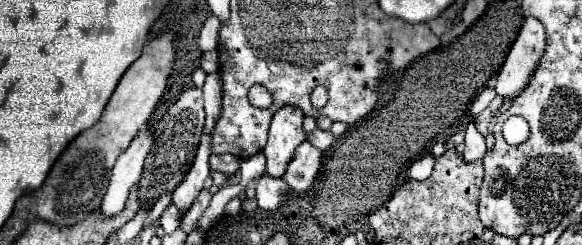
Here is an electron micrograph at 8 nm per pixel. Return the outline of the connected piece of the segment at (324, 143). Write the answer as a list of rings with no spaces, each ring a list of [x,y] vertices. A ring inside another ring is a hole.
[[[315,129],[311,135],[309,135],[309,141],[313,147],[321,149],[321,151],[327,151],[333,143],[333,135],[331,131],[321,131],[321,129]]]

